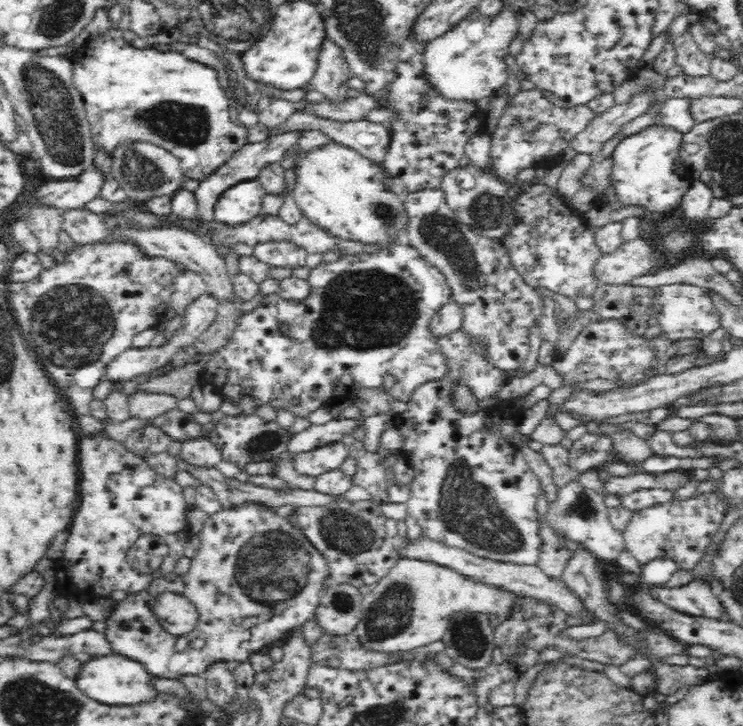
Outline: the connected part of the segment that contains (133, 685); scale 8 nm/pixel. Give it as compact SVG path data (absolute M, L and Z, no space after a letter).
M108 652L108 654L94 654L80 662L74 682L90 698L104 704L129 704L142 702L155 691L149 682L152 678L139 662L130 657Z

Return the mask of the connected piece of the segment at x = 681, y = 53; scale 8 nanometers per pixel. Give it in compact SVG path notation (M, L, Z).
M680 34L674 38L674 62L680 71L691 77L707 77L711 74L710 52L702 51L689 34Z

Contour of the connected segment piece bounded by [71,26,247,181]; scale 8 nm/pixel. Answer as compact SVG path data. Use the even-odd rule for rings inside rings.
M116 26L108 29L104 34L100 35L98 38L92 41L86 42L83 48L76 49L72 53L72 60L74 65L74 84L77 90L82 93L83 99L86 104L87 118L90 123L92 123L92 134L95 142L95 146L103 146L104 150L112 152L112 148L122 142L122 140L149 140L154 144L159 144L164 148L167 148L174 156L180 159L182 170L186 178L194 178L198 181L202 178L206 178L208 174L212 174L216 168L222 166L236 150L240 150L244 144L247 143L247 131L242 126L234 124L232 122L232 110L230 110L230 104L236 103L236 92L230 88L222 88L220 86L220 80L218 80L218 72L202 62L196 62L196 60L190 60L186 58L180 50L176 48L170 48L170 50L156 50L156 48L136 48L132 44L127 43L125 38L123 38L124 32L119 30Z

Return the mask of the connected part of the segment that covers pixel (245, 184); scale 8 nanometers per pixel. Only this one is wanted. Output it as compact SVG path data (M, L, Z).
M245 179L229 186L215 206L215 221L236 226L259 215L260 198L265 192L263 184L256 179Z

